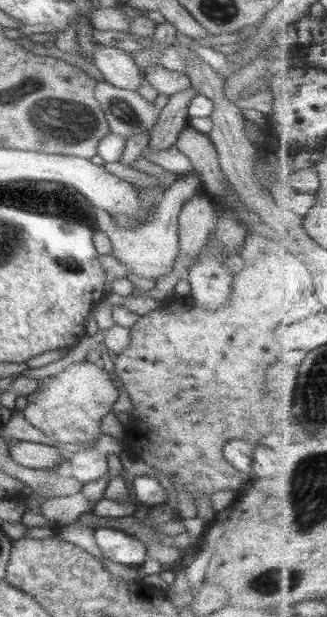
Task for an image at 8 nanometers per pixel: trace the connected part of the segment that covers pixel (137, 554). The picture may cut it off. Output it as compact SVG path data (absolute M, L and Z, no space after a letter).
M111 527L94 529L95 544L104 558L124 565L141 566L145 559L145 547L137 539Z

